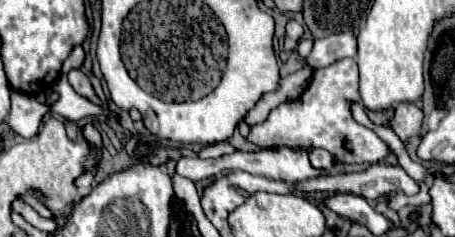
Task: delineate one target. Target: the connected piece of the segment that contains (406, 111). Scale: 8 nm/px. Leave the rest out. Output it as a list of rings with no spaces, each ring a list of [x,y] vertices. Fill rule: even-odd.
[[[398,104],[394,108],[394,116],[388,120],[388,126],[398,134],[402,142],[408,142],[412,136],[420,132],[422,126],[422,110],[414,104]]]

